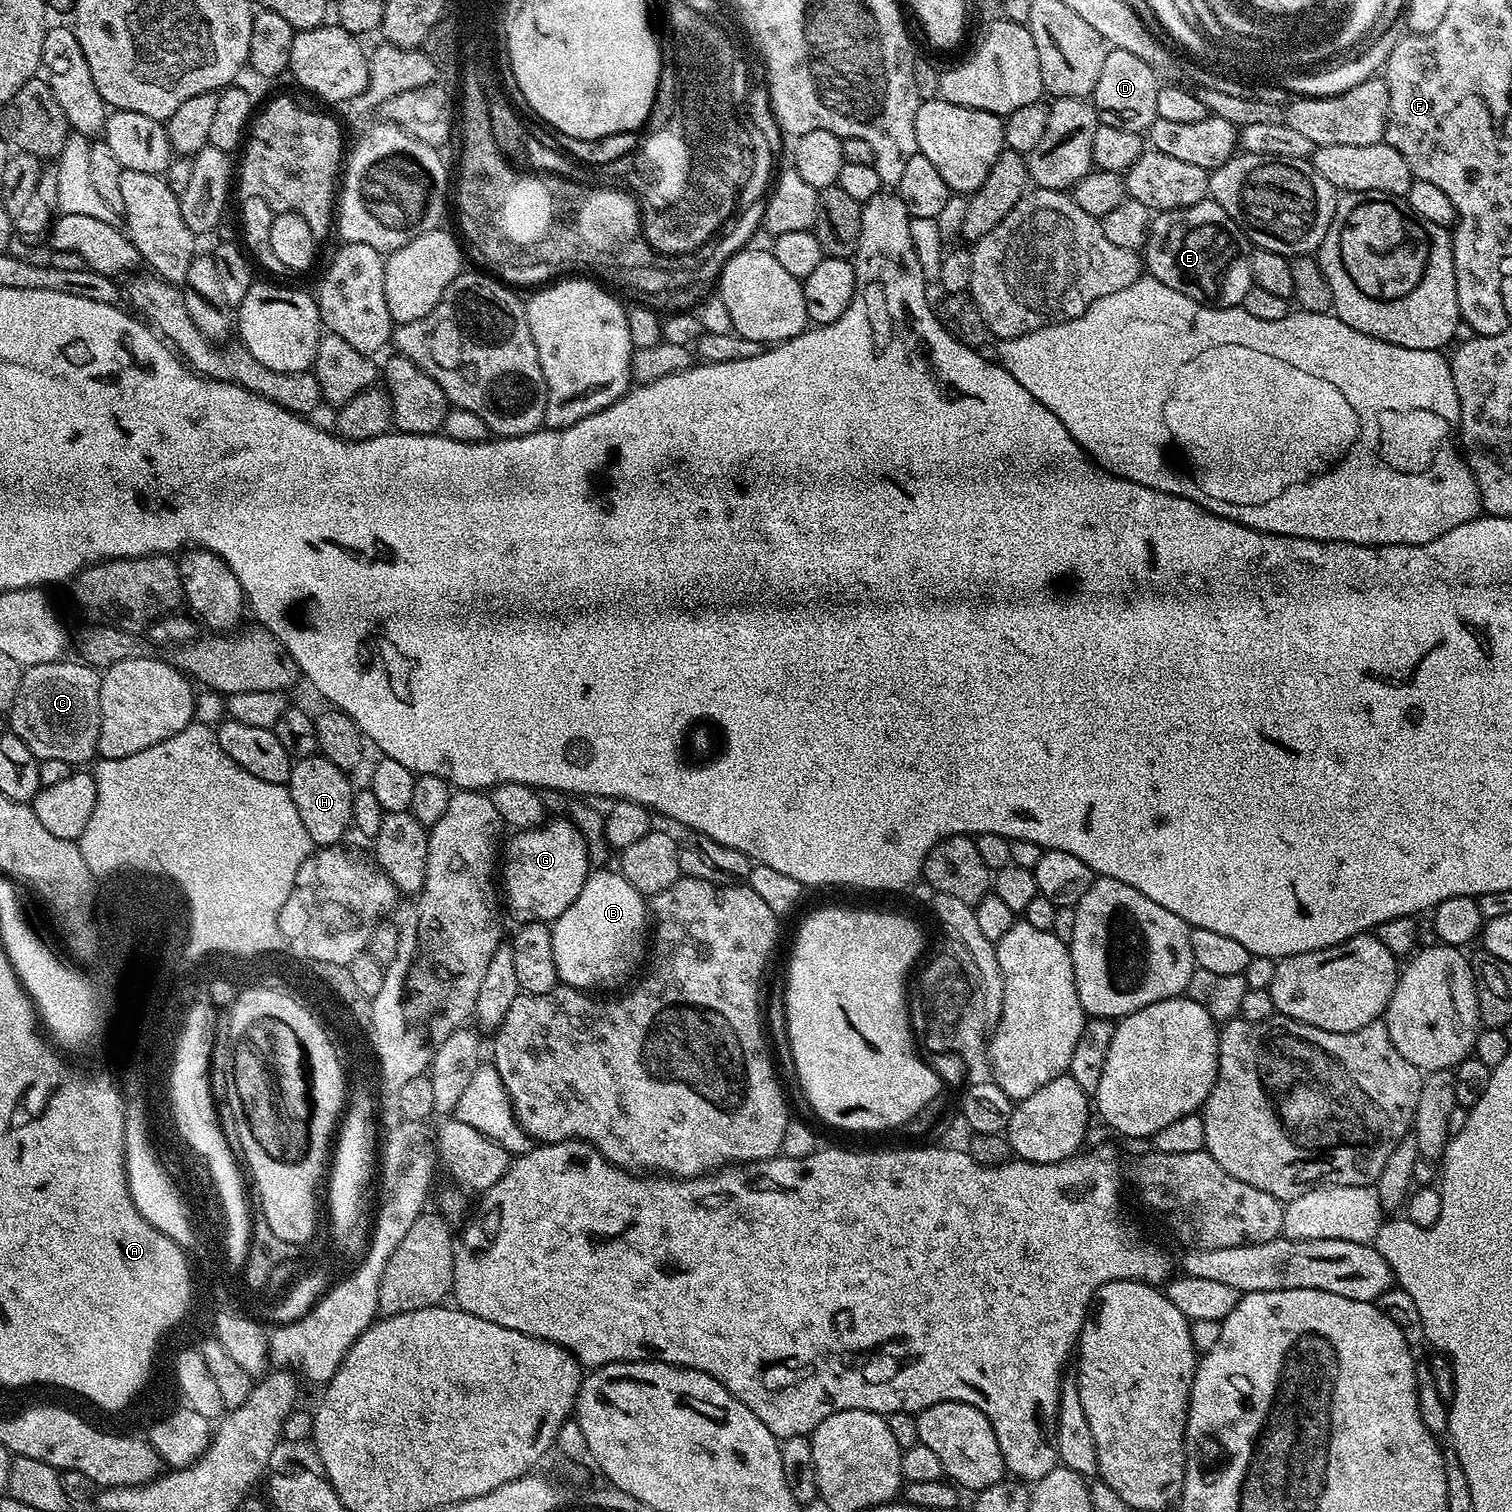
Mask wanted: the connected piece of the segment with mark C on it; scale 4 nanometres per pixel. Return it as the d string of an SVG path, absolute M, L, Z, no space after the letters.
M78 660L29 665L9 713L11 731L27 743L38 760L57 759L73 766L91 763L101 730L101 673Z

